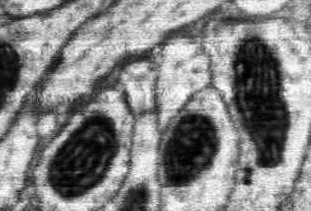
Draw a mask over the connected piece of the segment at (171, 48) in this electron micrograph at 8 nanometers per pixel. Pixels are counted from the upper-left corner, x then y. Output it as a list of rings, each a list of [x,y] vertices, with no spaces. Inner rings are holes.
[[[186,34],[170,37],[161,44],[158,52],[158,80],[156,83],[156,109],[158,128],[163,133],[167,126],[179,114],[179,110],[191,99],[196,92],[202,92],[211,86],[211,60],[205,54],[204,47],[198,39]]]

